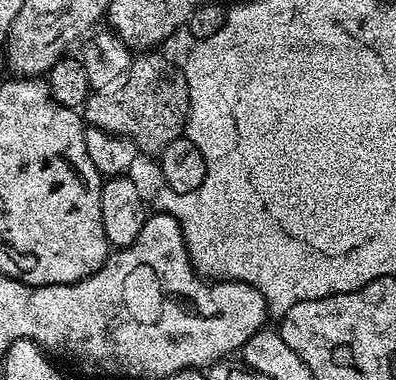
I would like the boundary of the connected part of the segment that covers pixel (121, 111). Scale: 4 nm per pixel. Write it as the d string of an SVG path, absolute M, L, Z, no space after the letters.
M143 54L132 59L127 75L106 92L92 92L81 115L92 128L101 128L115 136L125 136L138 146L140 153L162 154L165 146L184 135L187 126L189 90L182 67L159 54Z

